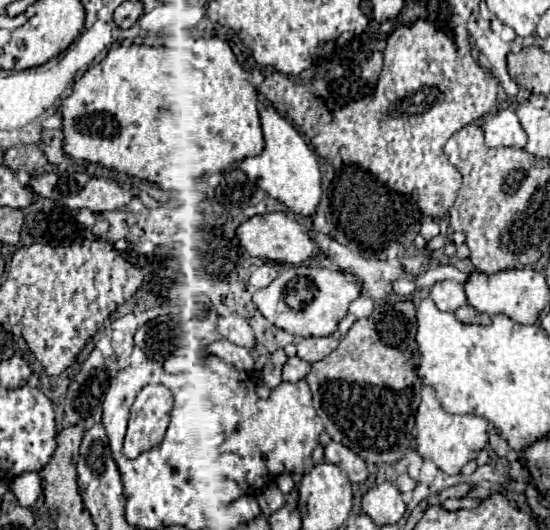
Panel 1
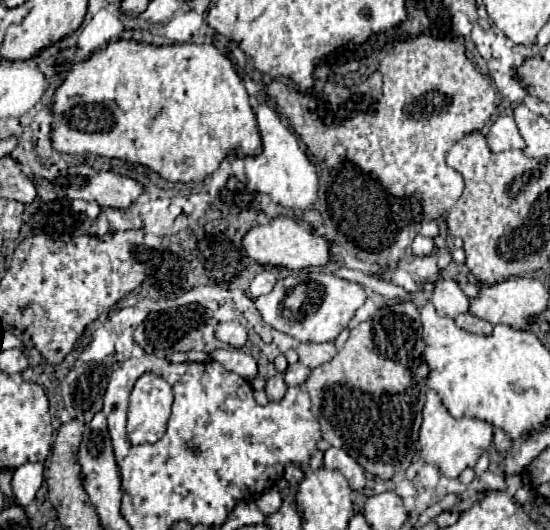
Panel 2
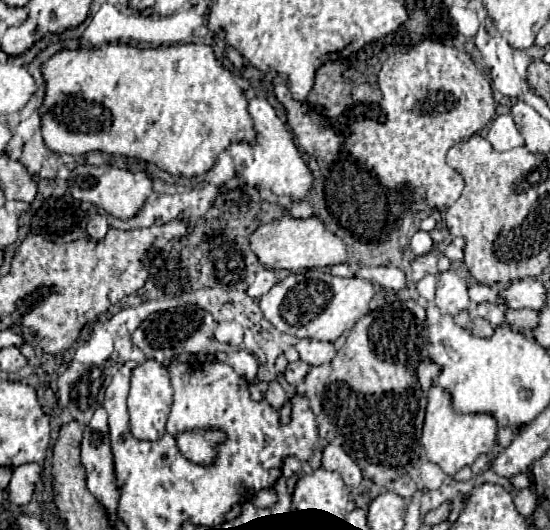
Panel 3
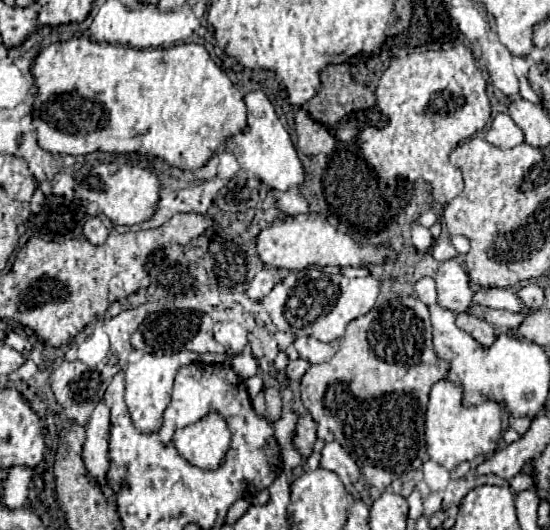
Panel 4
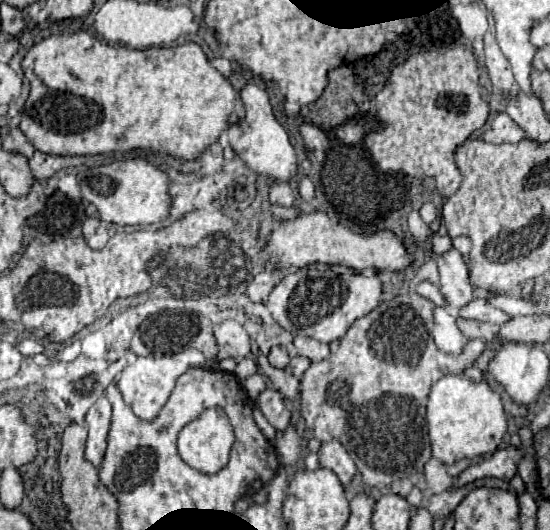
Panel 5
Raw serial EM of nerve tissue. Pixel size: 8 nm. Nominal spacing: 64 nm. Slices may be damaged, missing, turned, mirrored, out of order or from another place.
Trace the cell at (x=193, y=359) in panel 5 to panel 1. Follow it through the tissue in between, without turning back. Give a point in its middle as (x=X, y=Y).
(x=150, y=416)

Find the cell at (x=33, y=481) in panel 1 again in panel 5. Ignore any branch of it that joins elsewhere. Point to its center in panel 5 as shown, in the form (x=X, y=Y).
(x=10, y=488)

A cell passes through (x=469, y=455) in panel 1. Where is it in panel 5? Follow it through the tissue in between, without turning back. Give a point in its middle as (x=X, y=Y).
(x=465, y=419)

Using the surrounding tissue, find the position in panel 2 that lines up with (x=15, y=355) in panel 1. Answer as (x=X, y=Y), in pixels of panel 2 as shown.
(x=15, y=348)

